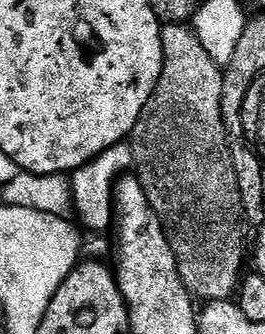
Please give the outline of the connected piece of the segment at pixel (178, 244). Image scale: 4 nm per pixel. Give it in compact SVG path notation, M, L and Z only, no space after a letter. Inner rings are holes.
M182 23L166 24L161 33L161 49L163 50L161 77L157 81L155 92L149 97L149 101L137 121L137 125L132 129L129 136L131 155L135 158L135 168L133 168L133 171L144 187L145 197L148 198L149 205L154 209L156 217L160 219L160 224L176 258L177 273L180 274L180 279L184 283L188 294L191 295L193 300L202 301L203 303L229 299L236 294L241 282L239 270L243 267L243 227L245 228L245 216L241 193L237 189L237 173L233 173L233 169L231 168L231 158L229 157L229 149L227 148L227 134L225 133L225 125L221 117L223 73L221 68L209 57L209 53L205 53L205 47L201 45L201 41L195 36L194 30L190 26Z

